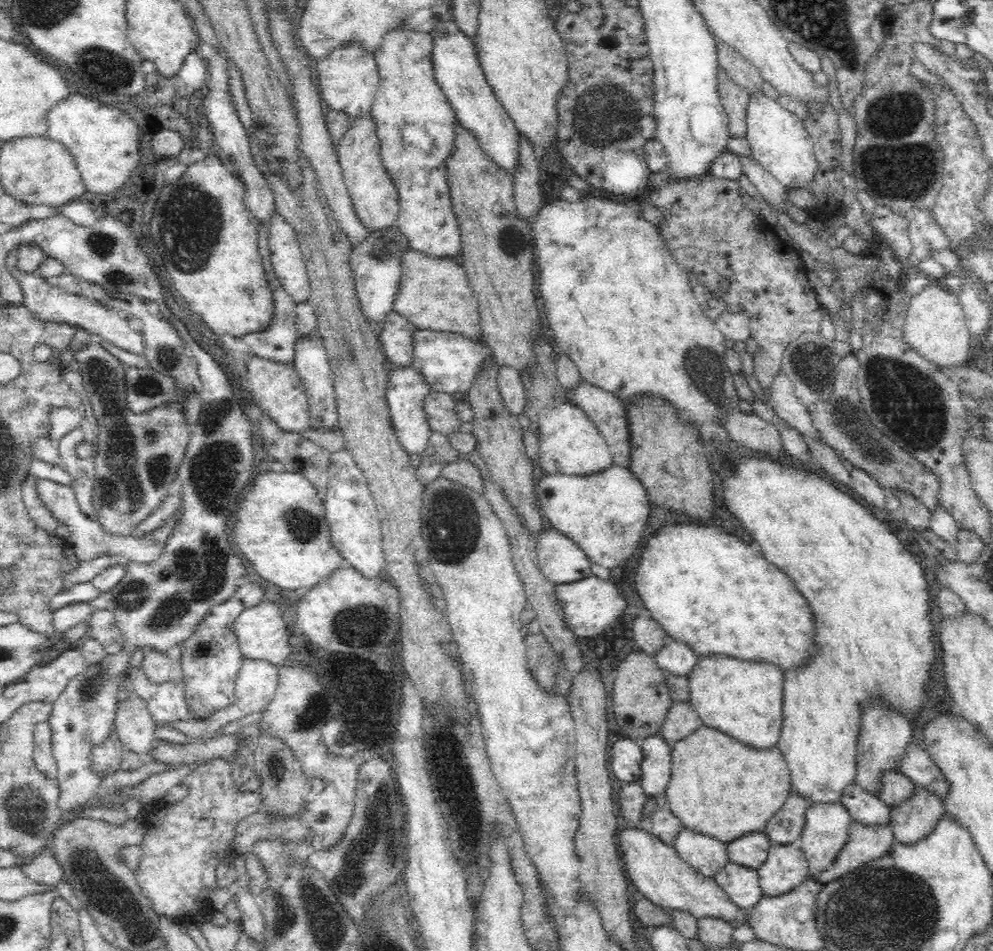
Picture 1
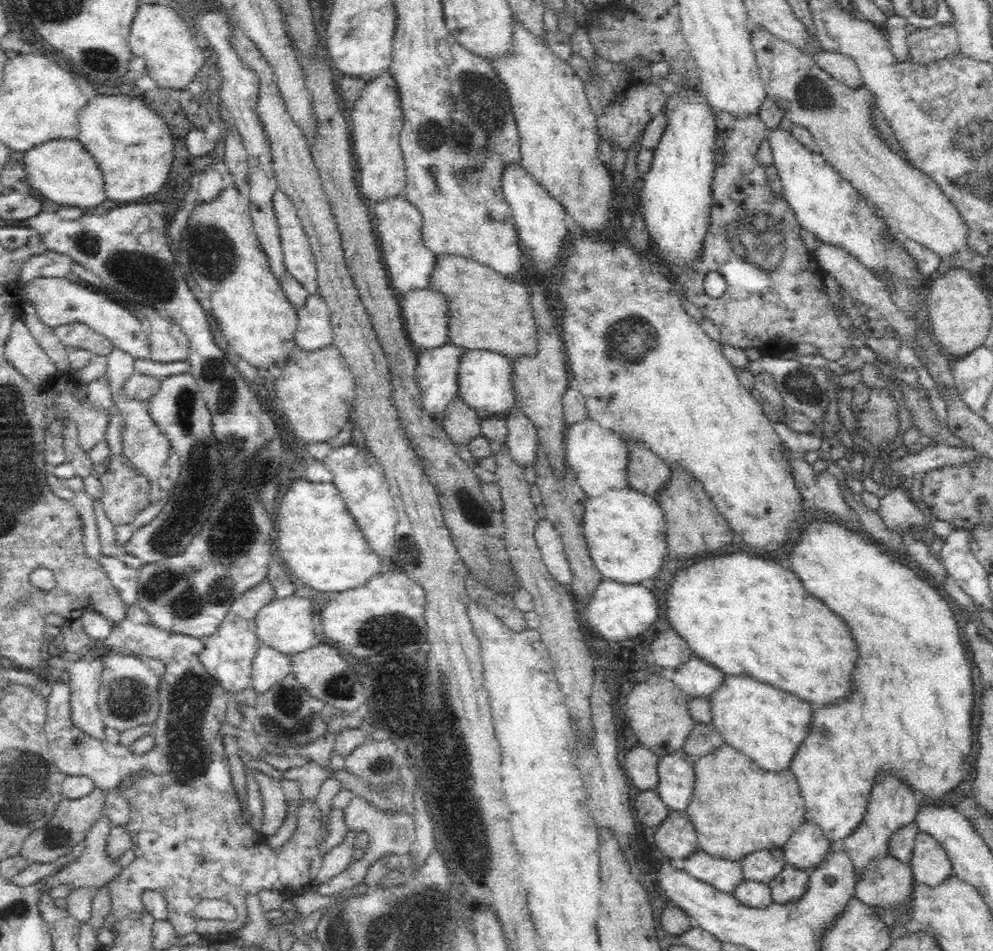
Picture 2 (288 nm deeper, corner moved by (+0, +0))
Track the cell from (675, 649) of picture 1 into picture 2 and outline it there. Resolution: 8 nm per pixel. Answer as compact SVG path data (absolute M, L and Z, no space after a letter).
M690 654L686 662L680 662L674 672L674 682L686 692L686 694L708 694L722 682L726 674L716 668L714 664L708 664L704 658L698 658L696 654Z

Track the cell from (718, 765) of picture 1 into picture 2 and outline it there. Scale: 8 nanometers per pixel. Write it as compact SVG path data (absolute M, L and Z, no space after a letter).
M724 742L716 746L712 752L694 756L692 770L694 770L694 784L684 814L688 816L688 822L694 826L698 848L704 852L730 860L740 860L744 854L758 848L782 848L788 836L802 824L802 820L806 820L800 786L796 782L794 772L788 768L766 770L760 764L756 764L750 756Z

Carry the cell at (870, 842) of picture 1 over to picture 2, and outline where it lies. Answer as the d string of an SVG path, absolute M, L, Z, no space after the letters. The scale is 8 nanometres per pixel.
M884 852L872 856L868 864L856 870L854 894L860 902L866 902L866 906L900 906L910 898L912 878L914 874L908 862Z

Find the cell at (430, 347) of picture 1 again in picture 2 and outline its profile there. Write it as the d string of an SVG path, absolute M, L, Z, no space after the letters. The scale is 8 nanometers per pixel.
M462 348L458 354L456 366L456 384L458 384L458 398L474 406L476 410L488 410L490 414L504 414L514 402L514 390L510 386L510 358L482 348Z

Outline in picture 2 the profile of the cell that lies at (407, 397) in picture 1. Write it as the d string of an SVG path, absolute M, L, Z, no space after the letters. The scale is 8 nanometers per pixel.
M448 342L434 350L422 350L416 356L414 384L418 388L418 408L422 414L440 418L444 408L456 398L456 366L460 346Z

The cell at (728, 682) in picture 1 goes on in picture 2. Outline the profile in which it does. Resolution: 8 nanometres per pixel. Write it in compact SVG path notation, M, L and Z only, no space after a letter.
M726 674L722 682L708 694L708 698L712 724L722 734L726 744L744 752L766 770L788 768L798 742L806 736L812 704L798 694L748 674Z

